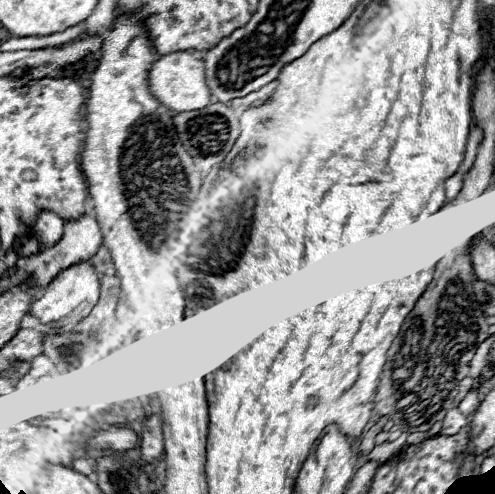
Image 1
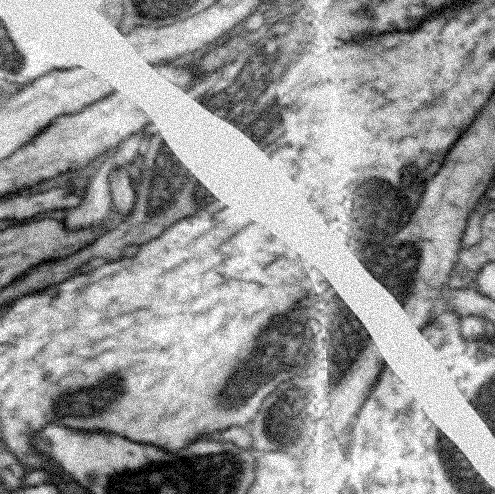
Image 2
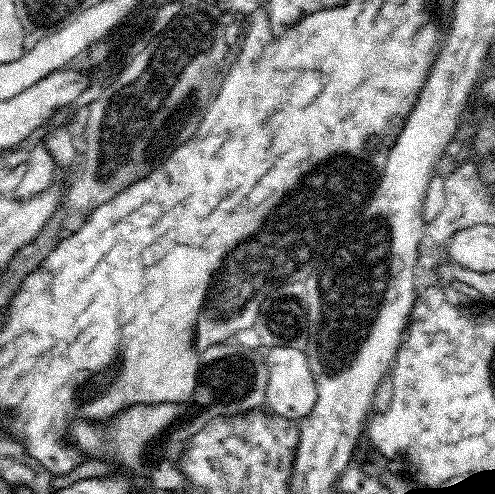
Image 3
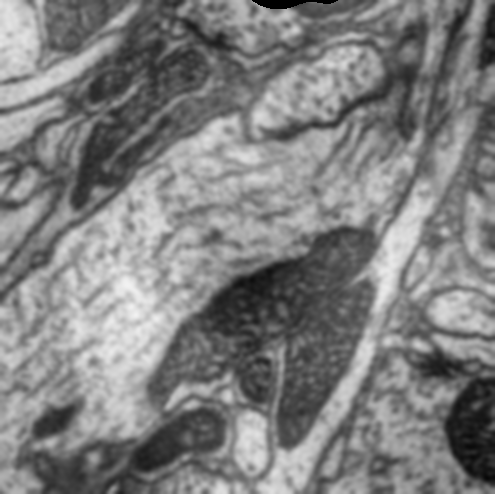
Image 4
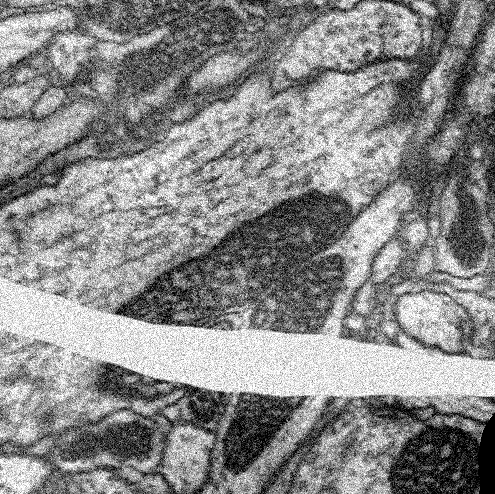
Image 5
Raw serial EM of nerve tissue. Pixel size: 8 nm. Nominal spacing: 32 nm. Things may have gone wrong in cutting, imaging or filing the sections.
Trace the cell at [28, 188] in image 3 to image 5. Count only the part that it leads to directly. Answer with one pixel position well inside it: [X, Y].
[49, 103]

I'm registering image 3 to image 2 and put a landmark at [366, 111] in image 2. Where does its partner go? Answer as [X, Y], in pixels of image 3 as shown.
[316, 92]

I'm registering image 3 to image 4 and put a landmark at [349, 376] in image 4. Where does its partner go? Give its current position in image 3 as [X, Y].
[391, 310]

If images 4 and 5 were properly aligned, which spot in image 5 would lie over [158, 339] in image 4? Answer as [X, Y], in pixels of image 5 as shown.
[144, 277]

